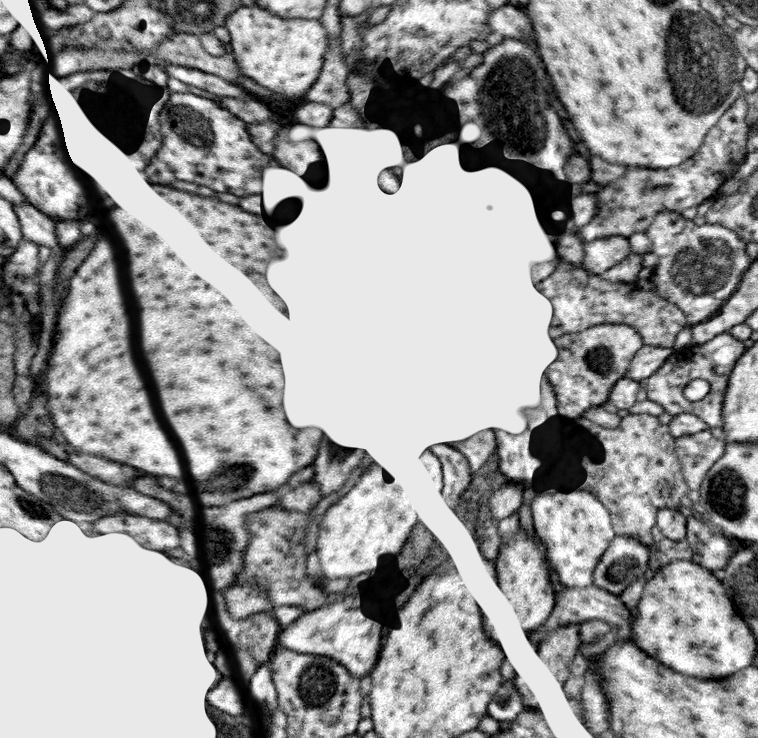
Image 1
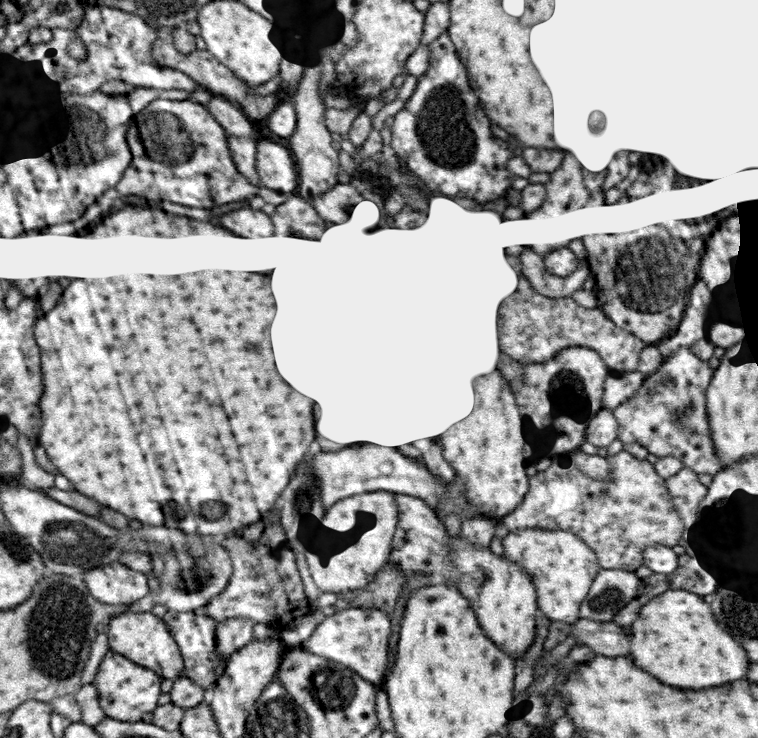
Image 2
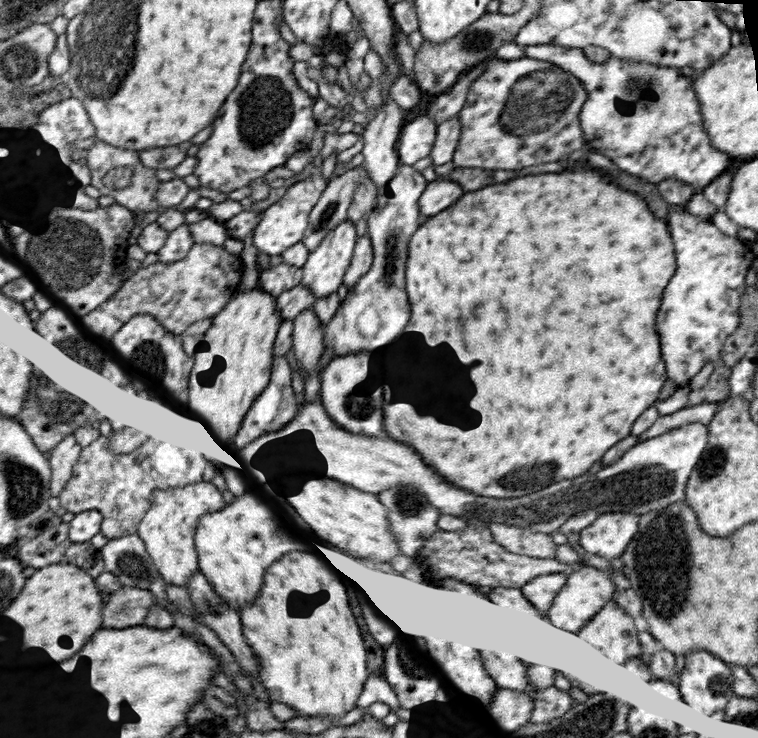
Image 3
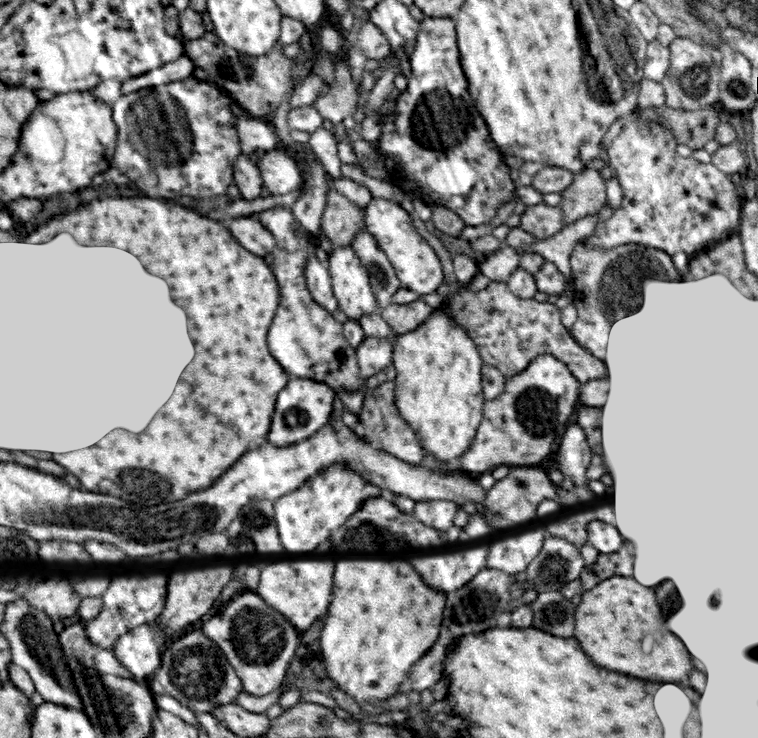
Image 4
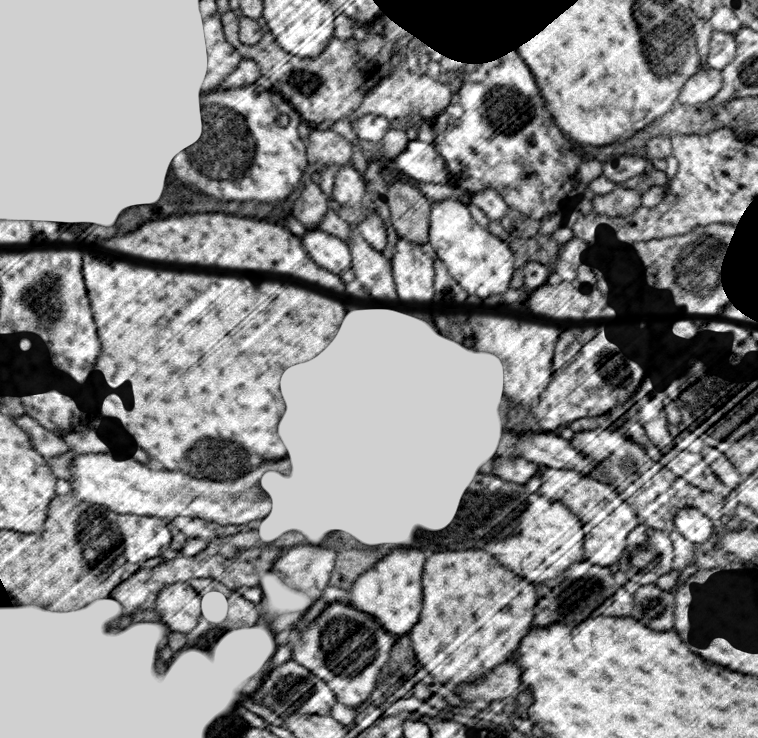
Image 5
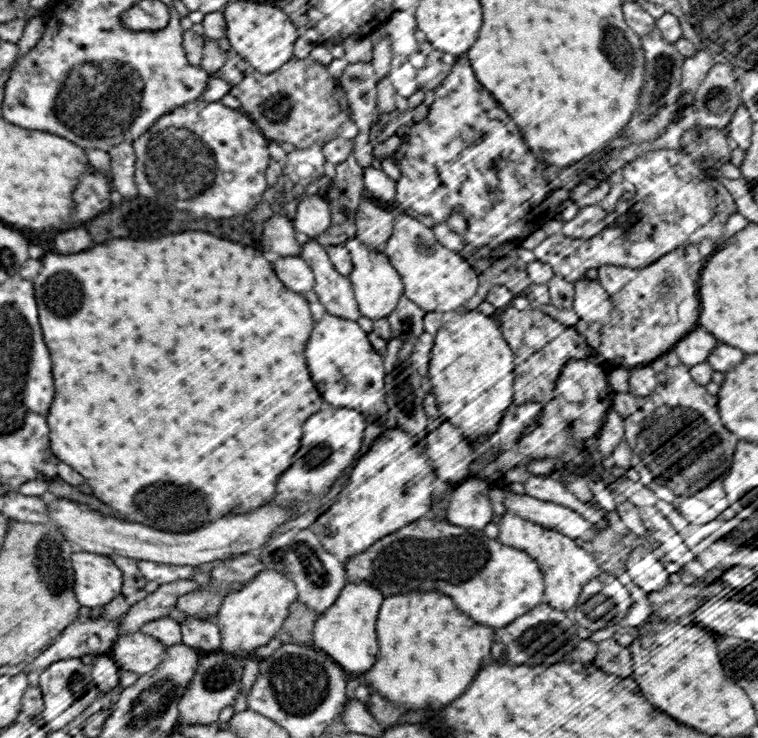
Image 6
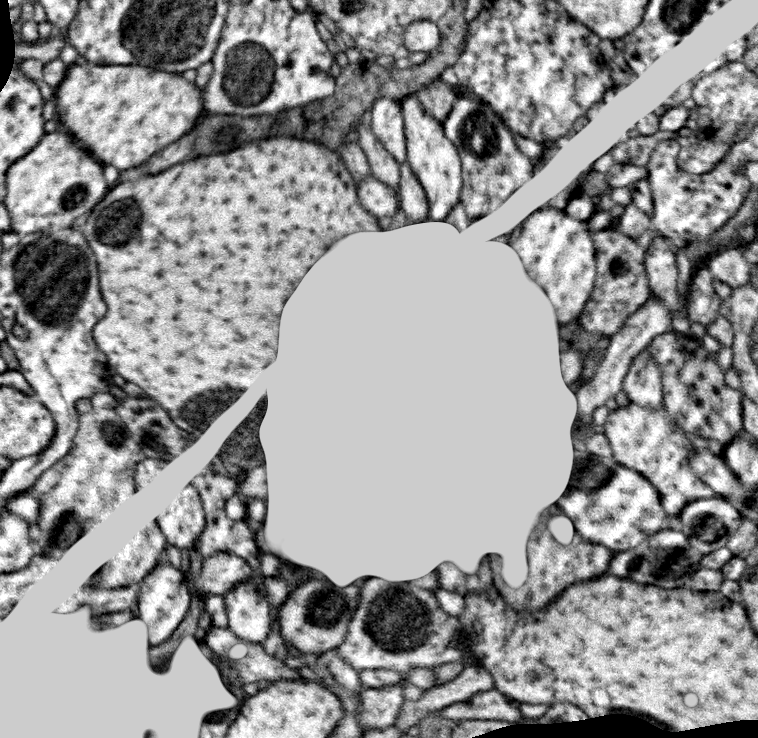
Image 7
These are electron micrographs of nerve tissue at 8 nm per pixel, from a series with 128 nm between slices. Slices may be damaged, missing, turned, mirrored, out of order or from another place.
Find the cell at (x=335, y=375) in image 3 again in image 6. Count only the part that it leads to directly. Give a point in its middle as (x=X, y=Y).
(x=330, y=441)

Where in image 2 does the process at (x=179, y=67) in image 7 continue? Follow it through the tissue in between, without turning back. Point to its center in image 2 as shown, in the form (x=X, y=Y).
(x=117, y=44)

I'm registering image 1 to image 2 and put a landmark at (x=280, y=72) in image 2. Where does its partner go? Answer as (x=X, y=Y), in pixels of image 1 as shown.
(x=317, y=69)

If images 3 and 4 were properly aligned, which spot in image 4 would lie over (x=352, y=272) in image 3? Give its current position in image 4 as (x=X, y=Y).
(x=331, y=310)

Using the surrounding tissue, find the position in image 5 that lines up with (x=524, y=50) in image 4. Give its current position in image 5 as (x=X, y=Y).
(x=579, y=42)

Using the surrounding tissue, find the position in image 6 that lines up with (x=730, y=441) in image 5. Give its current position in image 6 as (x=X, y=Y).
(x=684, y=496)

